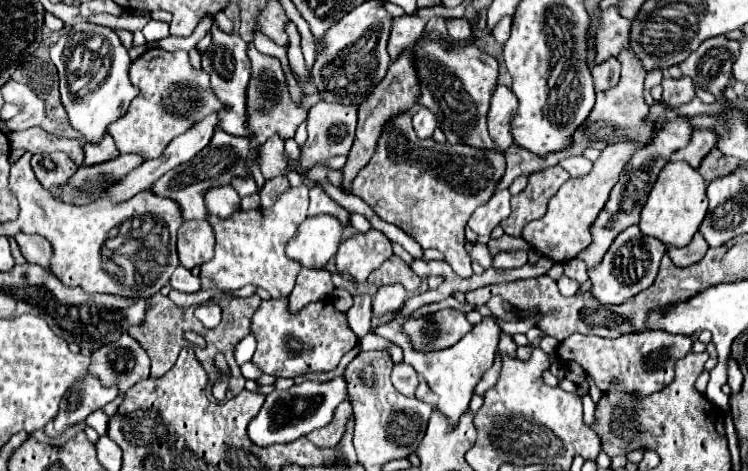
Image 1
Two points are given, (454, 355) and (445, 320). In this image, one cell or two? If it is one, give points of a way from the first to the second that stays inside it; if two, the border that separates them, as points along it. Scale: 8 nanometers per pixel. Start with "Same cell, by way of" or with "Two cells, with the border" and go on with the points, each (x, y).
Two cells, with the border (409, 339), (411, 339), (412, 347), (415, 347), (417, 350), (442, 350), (455, 345), (467, 332), (473, 329), (474, 325)

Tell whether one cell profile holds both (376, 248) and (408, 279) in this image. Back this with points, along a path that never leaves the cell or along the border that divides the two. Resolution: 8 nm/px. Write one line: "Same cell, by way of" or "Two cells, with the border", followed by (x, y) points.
Two cells, with the border (367, 281), (369, 274), (379, 268), (387, 258), (394, 254)

